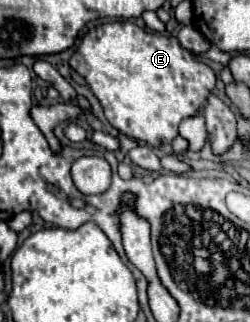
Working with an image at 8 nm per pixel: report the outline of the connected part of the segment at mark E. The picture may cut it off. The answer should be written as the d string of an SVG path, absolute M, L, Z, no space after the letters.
M113 21L91 29L83 37L69 63L71 69L85 77L91 91L101 101L107 121L123 135L139 143L147 143L151 147L171 143L179 135L179 123L187 117L195 117L203 107L207 95L215 87L215 73L205 63L193 59L191 51L183 49L173 35L145 31L143 27L137 27L131 21Z

